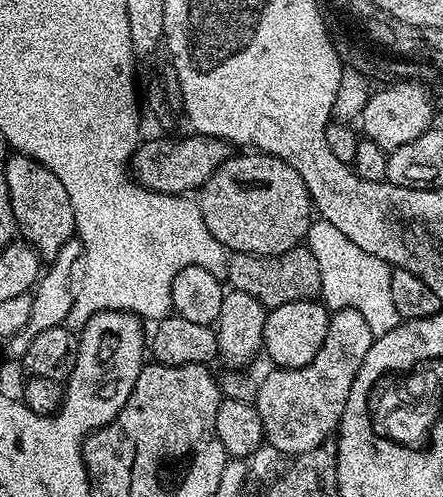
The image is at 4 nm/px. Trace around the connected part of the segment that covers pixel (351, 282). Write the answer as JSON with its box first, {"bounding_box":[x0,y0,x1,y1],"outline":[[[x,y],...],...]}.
{"bounding_box":[306,219,402,338],"outline":[[[316,219],[311,222],[306,236],[306,247],[314,254],[332,253],[332,289],[340,300],[341,306],[355,309],[362,315],[366,327],[370,327],[373,338],[386,335],[386,331],[394,331],[402,318],[394,311],[394,303],[390,300],[390,275],[393,268],[382,259],[362,251],[358,243],[350,243],[338,227],[328,221]]]}

